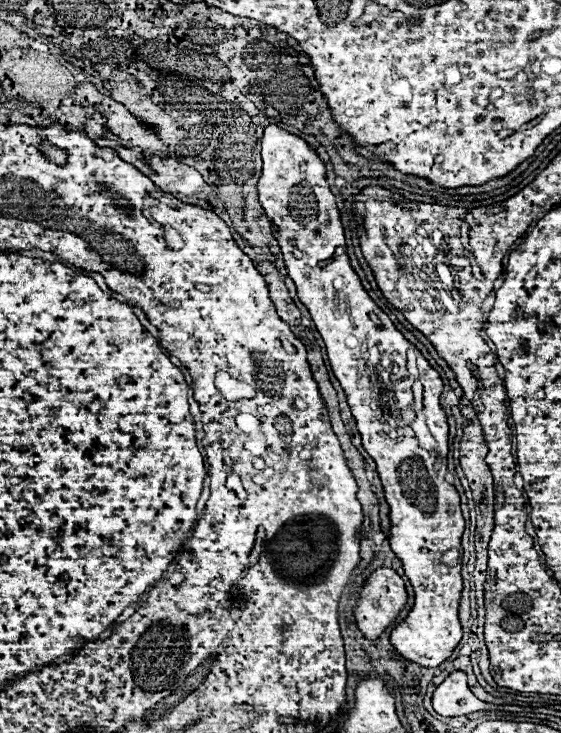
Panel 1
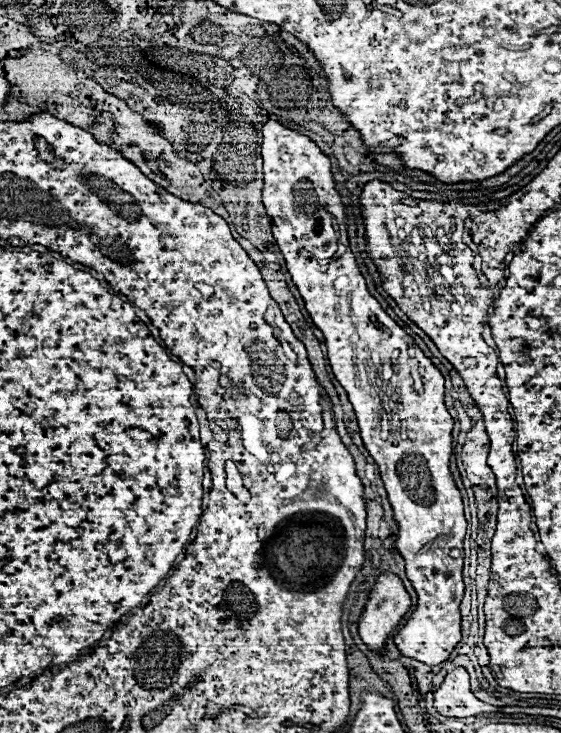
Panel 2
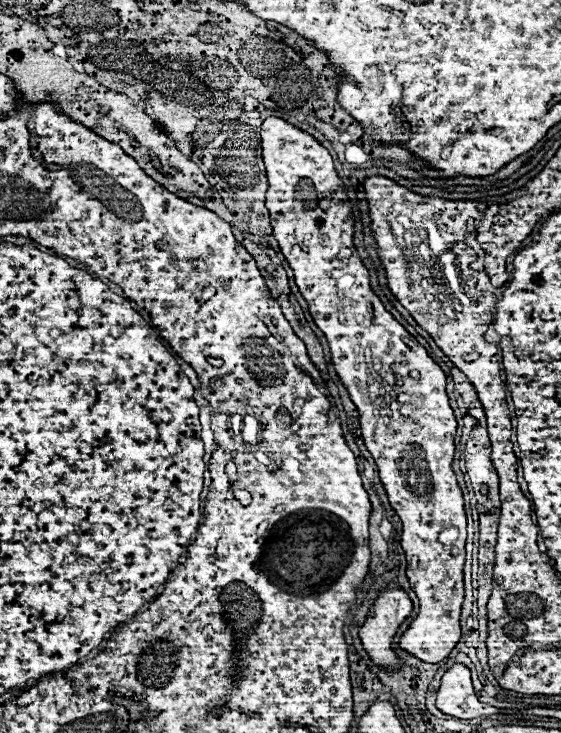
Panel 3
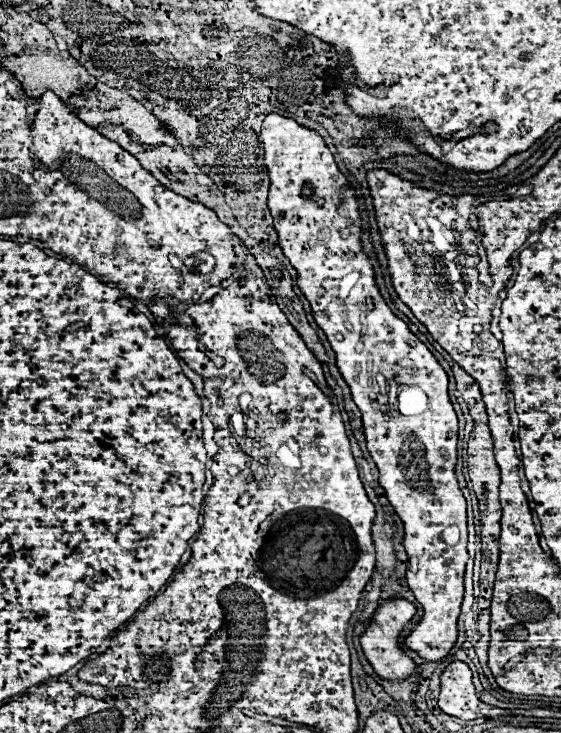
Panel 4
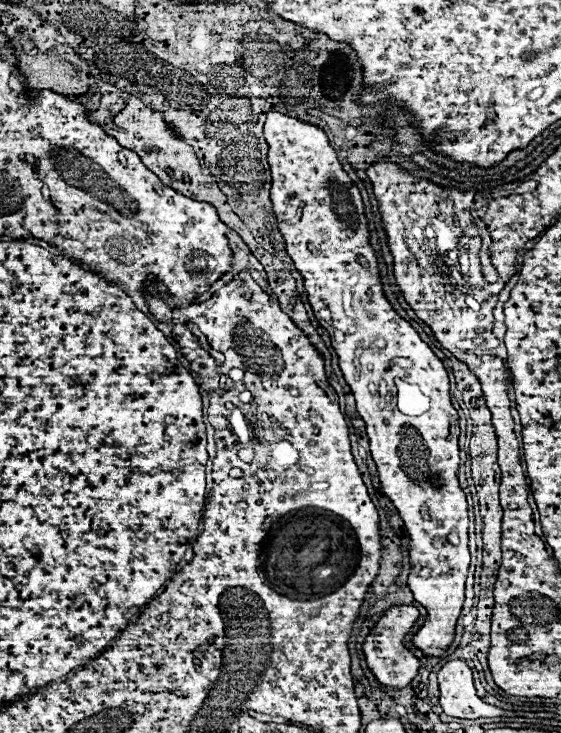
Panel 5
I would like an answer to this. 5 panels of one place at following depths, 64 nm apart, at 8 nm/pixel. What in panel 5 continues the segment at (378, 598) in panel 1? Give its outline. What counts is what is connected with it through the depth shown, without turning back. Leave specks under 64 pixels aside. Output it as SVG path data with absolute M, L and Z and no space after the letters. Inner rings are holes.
M396 604L396 606L390 606L388 610L382 612L380 620L370 630L370 636L366 636L366 640L362 644L362 650L364 650L364 656L366 656L368 668L374 672L374 676L378 678L380 684L394 686L394 688L404 688L418 674L420 660L414 658L408 652L408 648L404 646L404 636L410 632L410 628L414 626L416 620L418 620L418 610L414 606Z

